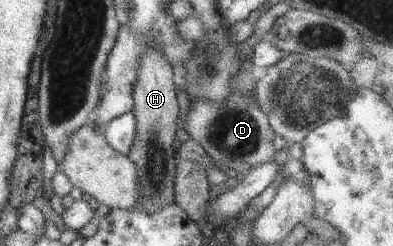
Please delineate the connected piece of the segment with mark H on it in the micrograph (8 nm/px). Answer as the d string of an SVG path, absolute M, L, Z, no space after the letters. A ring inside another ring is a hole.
M148 48L144 54L138 56L136 82L132 88L134 104L131 108L134 112L136 126L127 157L136 167L136 180L139 182L139 196L142 199L139 199L132 209L140 208L142 212L151 213L175 202L173 200L173 182L176 150L173 147L173 141L178 128L176 90L177 87L172 83L172 67L164 60L160 50Z

